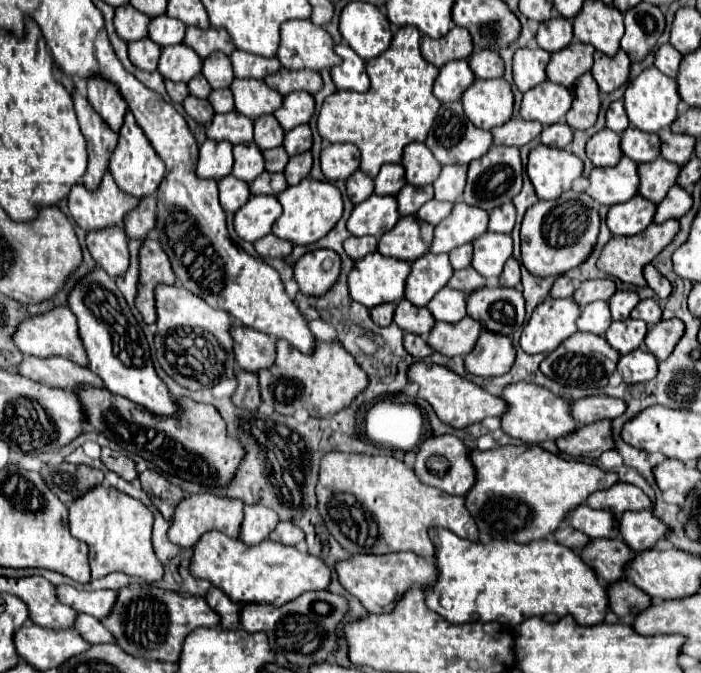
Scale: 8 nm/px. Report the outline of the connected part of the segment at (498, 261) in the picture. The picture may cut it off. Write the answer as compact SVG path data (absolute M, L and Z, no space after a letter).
M485 233L473 241L473 267L483 277L501 275L505 261L513 253L513 241L509 235L501 233Z

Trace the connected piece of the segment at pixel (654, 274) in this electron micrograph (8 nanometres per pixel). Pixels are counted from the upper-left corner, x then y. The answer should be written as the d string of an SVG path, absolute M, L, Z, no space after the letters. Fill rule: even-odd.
M647 265L647 267L643 269L643 275L645 275L649 287L651 287L661 299L665 299L665 297L671 295L671 283L669 283L669 279L663 277L653 265Z

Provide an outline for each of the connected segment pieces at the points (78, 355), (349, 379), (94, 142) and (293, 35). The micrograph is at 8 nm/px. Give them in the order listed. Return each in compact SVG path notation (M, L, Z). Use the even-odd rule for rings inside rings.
M59 305L51 311L45 311L41 315L33 315L33 317L19 321L11 339L21 353L37 355L37 357L59 355L59 357L65 357L65 359L85 367L85 349L81 347L81 339L79 339L79 333L77 333L77 319L69 311L69 307L65 307L65 305Z
M317 339L311 353L301 353L285 341L277 341L277 359L271 367L257 373L261 385L261 399L281 415L293 415L305 407L311 417L329 417L347 407L357 393L367 387L367 375L357 367L355 359L341 345L341 341Z
M79 89L73 91L73 101L75 101L75 113L81 131L87 139L87 151L89 151L89 163L83 175L83 185L95 189L109 167L107 163L113 145L117 145L117 133L101 119L101 115L91 107L89 99L79 93Z
M309 19L301 21L285 21L281 25L281 45L277 51L277 59L281 61L281 65L285 69L313 69L313 71L321 71L321 69L333 69L337 63L341 63L341 57L333 51L333 39L327 33L325 27L317 27L315 23L311 23Z

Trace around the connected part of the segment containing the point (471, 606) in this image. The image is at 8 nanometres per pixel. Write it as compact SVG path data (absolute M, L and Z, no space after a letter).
M429 529L429 537L435 547L437 581L433 583L433 587L423 587L425 601L431 611L437 611L451 623L499 621L515 627L529 617L543 617L547 613L553 613L557 617L571 615L579 625L597 625L605 617L605 587L599 583L597 575L581 561L581 557L573 549L559 545L553 539L541 539L525 545L497 539L489 543L473 543L469 539L457 537L449 529Z

